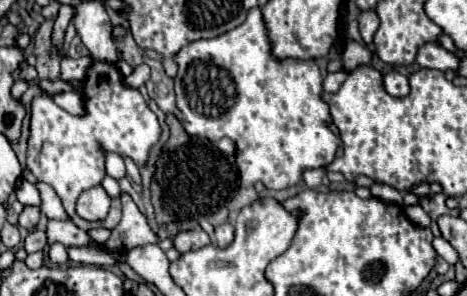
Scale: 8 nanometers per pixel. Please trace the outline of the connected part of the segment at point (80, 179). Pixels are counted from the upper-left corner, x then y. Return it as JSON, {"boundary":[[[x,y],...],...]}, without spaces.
{"boundary":[[[93,62],[85,76],[83,94],[89,94],[85,100],[85,114],[71,116],[63,108],[59,108],[51,96],[41,94],[33,98],[31,118],[47,118],[47,136],[39,136],[31,132],[29,150],[27,150],[27,168],[37,176],[37,180],[49,184],[63,202],[63,208],[71,216],[71,220],[83,228],[109,228],[113,230],[121,220],[121,202],[113,200],[107,218],[99,222],[87,222],[75,212],[77,198],[83,190],[89,190],[103,182],[105,178],[105,154],[117,152],[121,156],[129,156],[137,166],[145,166],[151,148],[161,136],[161,126],[157,116],[151,112],[147,102],[143,100],[137,88],[131,88],[123,82],[121,72],[107,62]]]}

